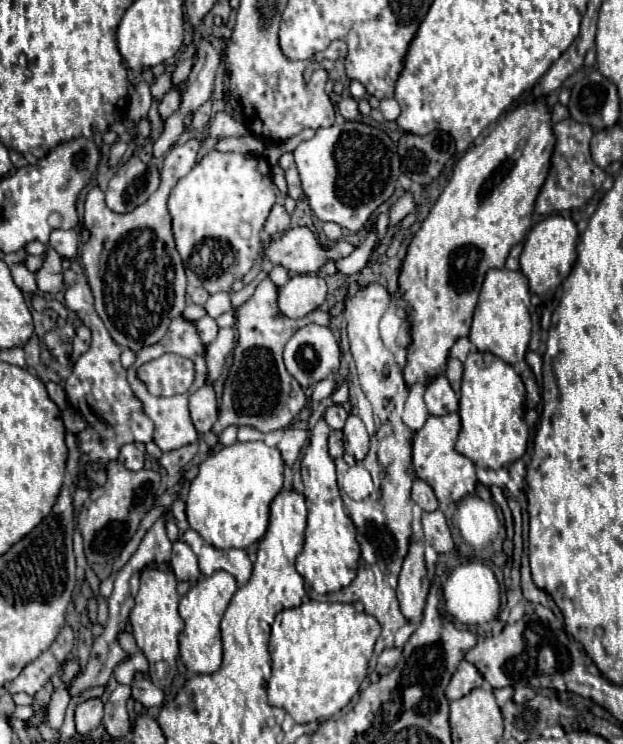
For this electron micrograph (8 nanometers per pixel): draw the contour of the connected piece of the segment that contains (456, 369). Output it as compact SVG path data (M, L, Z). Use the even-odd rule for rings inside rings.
M450 359L450 361L448 361L446 377L448 377L452 389L458 393L458 391L460 391L460 381L462 381L462 363L460 363L458 359Z

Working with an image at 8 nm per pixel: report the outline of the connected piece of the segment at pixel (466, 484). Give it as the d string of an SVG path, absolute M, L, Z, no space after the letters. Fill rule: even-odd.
M450 413L450 415L442 415L442 417L430 415L426 425L412 439L412 463L414 463L416 477L420 481L426 481L434 489L434 493L442 505L454 503L454 501L462 499L464 495L474 493L474 487L478 483L474 463L454 449L458 433L460 433L458 413Z

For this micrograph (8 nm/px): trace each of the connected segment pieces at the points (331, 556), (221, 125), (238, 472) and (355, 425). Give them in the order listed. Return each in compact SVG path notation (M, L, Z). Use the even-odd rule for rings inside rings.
M320 419L310 435L310 445L302 459L302 483L304 483L304 499L308 497L308 525L306 525L306 541L304 551L296 559L296 571L304 577L304 581L316 593L340 591L350 585L356 577L360 545L356 541L356 527L352 519L344 511L344 503L336 485L336 467L332 457L328 455L328 433L330 427L324 419ZM308 471L308 483L306 483Z
M218 113L211 122L210 129L208 129L208 137L240 137L240 135L248 135L248 129L242 121L234 121L230 117L230 113Z
M264 441L234 443L230 447L224 447L216 455L204 459L198 465L198 475L190 483L190 493L186 499L186 515L190 529L198 531L206 543L218 549L250 547L252 543L264 537L270 517L270 503L282 491L282 483L284 483L284 461L276 447L268 447Z
M350 413L342 433L344 433L344 451L352 455L356 461L362 461L370 447L370 435L366 433L366 427L360 421L360 417Z

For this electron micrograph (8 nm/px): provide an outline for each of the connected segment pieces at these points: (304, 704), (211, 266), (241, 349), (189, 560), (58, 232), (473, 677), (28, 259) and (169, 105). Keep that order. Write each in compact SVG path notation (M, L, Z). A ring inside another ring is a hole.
M308 601L300 607L280 611L272 625L270 635L270 657L272 657L272 677L268 679L268 703L286 709L296 723L310 723L318 719L328 719L340 713L342 707L358 693L360 683L366 679L368 661L374 651L374 643L380 635L378 621L372 615L360 613L350 603L318 603Z
M210 151L208 155L204 155L202 161L196 163L196 167L174 185L168 199L176 249L182 257L188 285L204 287L208 293L218 293L218 291L228 291L236 279L242 279L262 253L260 231L266 223L266 217L274 201L276 193L270 175L270 165L266 167L266 159L256 155L222 153L222 151Z
M264 279L252 299L236 309L236 329L238 341L232 355L232 365L224 381L222 403L218 411L218 421L212 427L212 433L220 435L226 427L254 427L262 433L276 429L286 429L294 417L300 415L306 405L306 395L298 381L286 371L282 361L282 351L288 339L306 323L302 319L288 319L278 309L278 287Z
M182 541L173 543L170 566L178 582L196 582L200 577L198 559L196 559L194 551Z
M54 229L50 235L50 247L56 249L62 259L72 261L78 257L78 233L74 229Z
M462 661L458 665L458 671L456 675L450 679L450 685L446 687L446 697L452 701L452 699L460 699L464 695L468 695L472 689L484 685L484 679L480 675L480 671L468 663L468 661Z
M44 253L44 255L26 255L26 257L24 257L24 265L26 265L28 271L38 273L40 267L44 265L44 259L46 259L46 253Z
M172 89L172 91L168 91L168 93L164 95L164 99L162 99L160 107L158 107L158 113L160 113L162 121L168 119L174 111L178 111L178 107L180 107L180 93Z

